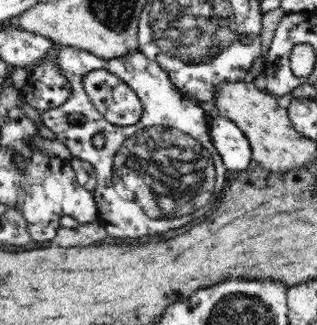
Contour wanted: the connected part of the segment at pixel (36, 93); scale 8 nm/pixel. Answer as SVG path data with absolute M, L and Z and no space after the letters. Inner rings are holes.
M50 56L38 62L29 73L28 82L22 87L24 101L38 111L60 107L72 95L68 78L62 75L58 64Z

